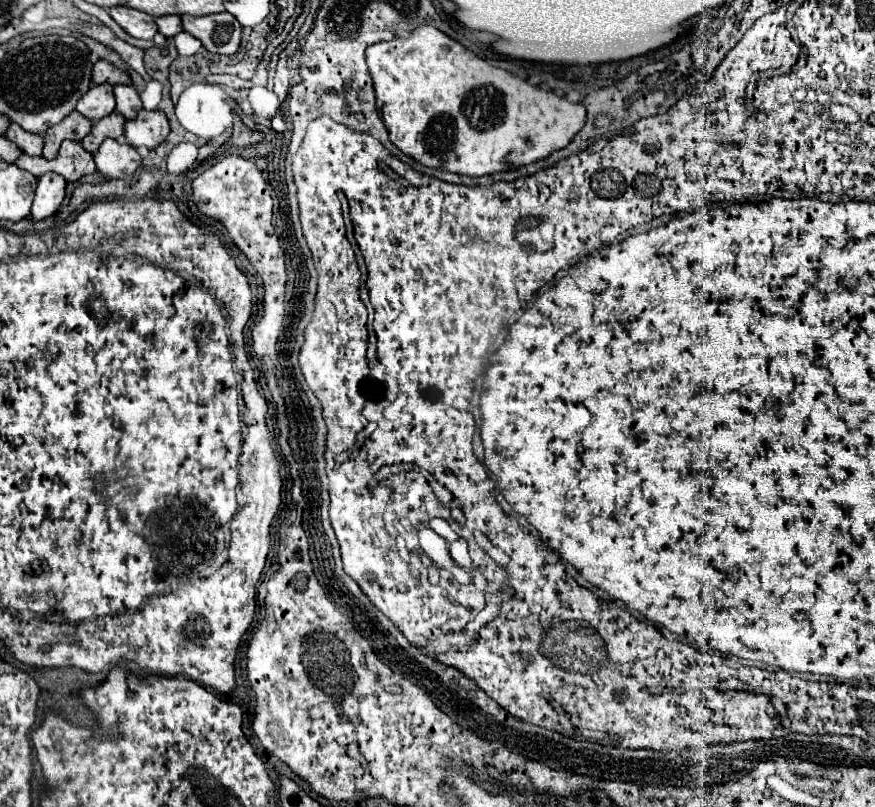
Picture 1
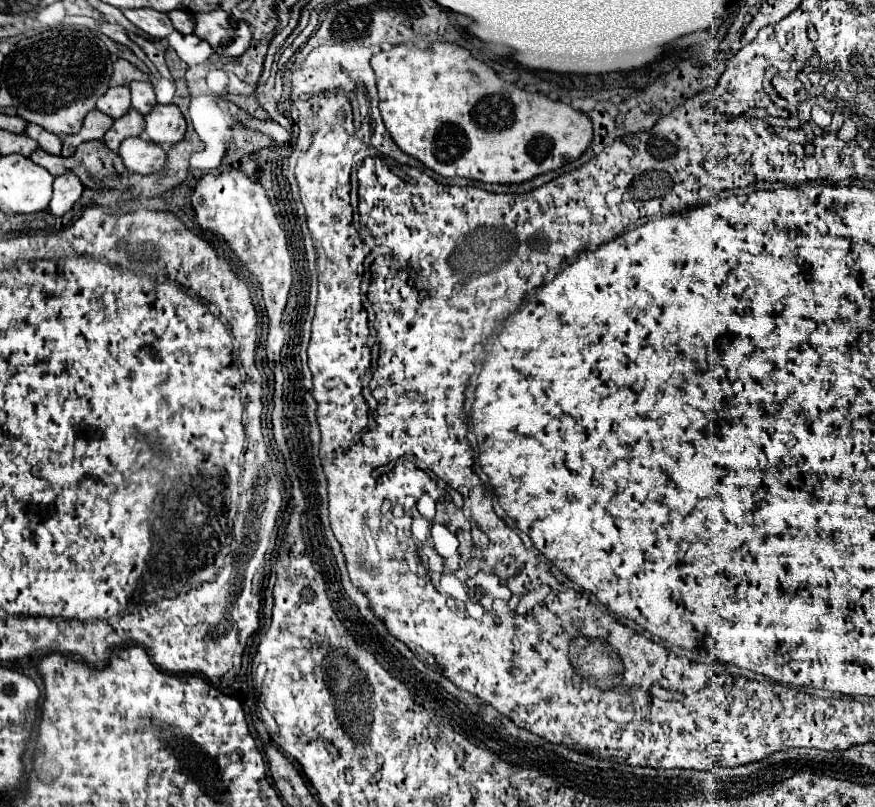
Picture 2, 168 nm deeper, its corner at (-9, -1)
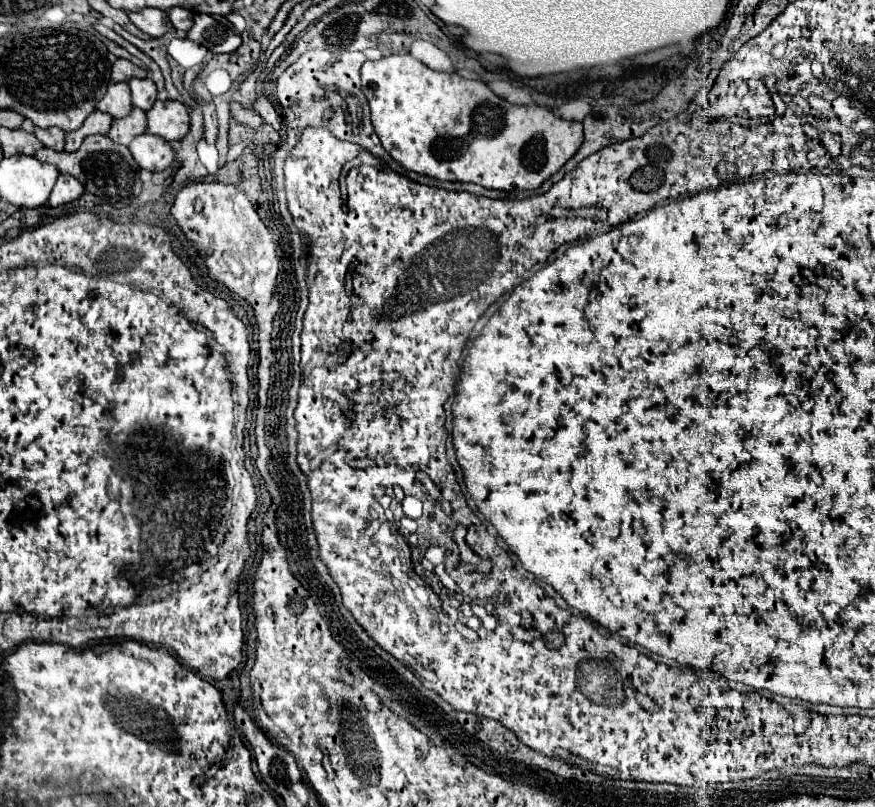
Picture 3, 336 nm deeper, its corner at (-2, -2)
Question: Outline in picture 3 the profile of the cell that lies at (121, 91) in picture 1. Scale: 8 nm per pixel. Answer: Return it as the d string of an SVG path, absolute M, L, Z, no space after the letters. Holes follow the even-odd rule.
M150 78L144 80L130 80L130 90L132 90L132 106L150 110L150 106L156 100L156 86Z

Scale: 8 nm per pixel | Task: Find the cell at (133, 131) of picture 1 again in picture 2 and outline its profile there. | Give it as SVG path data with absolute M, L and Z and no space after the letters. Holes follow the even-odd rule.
M155 105L149 115L145 115L147 121L147 137L159 145L163 143L179 143L185 137L185 117L179 111L177 105Z

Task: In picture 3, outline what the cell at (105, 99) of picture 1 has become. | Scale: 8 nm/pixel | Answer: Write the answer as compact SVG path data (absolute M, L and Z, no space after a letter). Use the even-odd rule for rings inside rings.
M108 84L108 90L104 94L104 98L96 104L96 108L100 112L110 114L112 118L122 118L132 110L132 102L130 102L130 88L128 84Z

